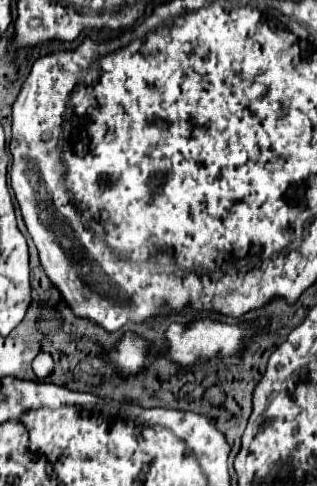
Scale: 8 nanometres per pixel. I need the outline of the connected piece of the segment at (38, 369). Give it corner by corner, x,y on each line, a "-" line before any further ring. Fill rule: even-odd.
40,353
40,355
34,359
32,367
34,367
36,377
38,377
38,379
44,379
44,377
48,377
48,375
52,373
54,361
52,361
52,357
50,357
48,353

